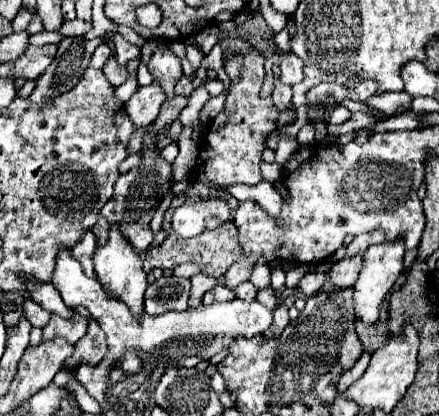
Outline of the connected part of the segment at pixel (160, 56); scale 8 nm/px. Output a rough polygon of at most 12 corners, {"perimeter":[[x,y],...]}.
{"perimeter":[[169,47],[155,49],[149,73],[173,97],[183,75],[179,57]]}

